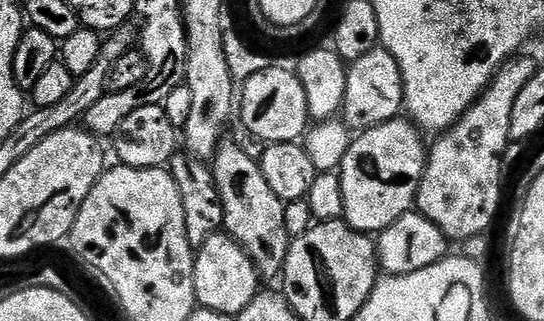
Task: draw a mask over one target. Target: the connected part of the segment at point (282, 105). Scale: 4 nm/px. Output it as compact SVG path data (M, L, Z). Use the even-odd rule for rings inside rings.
M281 66L268 70L260 70L260 74L252 74L252 78L241 81L240 112L242 108L242 124L263 145L280 142L298 142L303 139L311 127L308 97L304 94L304 86L300 86L297 71Z

